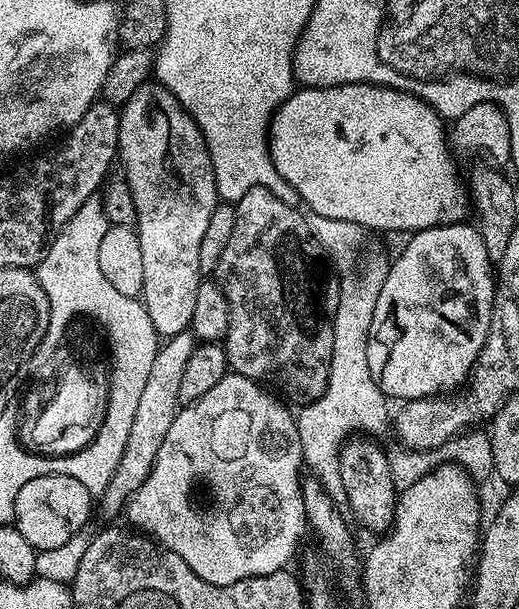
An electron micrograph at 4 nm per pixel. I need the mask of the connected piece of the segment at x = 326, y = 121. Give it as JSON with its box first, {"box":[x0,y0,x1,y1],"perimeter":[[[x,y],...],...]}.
{"box":[269,82,469,231],"perimeter":[[[368,82],[357,84],[345,84],[344,86],[312,86],[310,88],[299,88],[292,92],[271,115],[269,127],[269,149],[271,152],[271,163],[275,170],[286,180],[292,191],[299,193],[299,198],[304,202],[302,205],[307,210],[317,212],[317,216],[329,216],[329,220],[345,220],[358,226],[364,231],[371,230],[428,230],[434,226],[454,226],[462,223],[463,218],[469,214],[469,190],[459,179],[455,171],[455,162],[447,155],[449,151],[449,134],[445,129],[444,119],[427,102],[422,102],[416,94],[406,94],[404,90],[394,90],[388,86],[374,86]]]}

